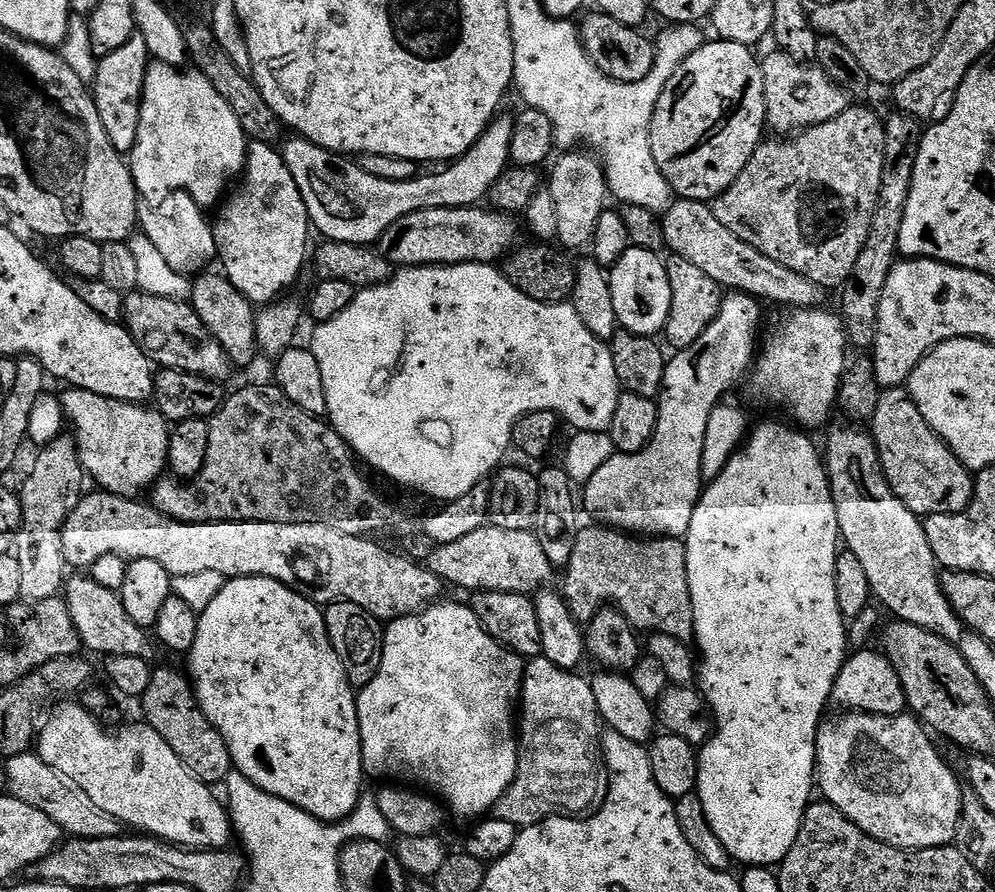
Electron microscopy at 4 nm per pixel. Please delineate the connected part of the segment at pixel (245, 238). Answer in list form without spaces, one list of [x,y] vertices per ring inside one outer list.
[[[257,140],[251,141],[248,145],[248,161],[244,163],[239,184],[240,189],[236,193],[233,191],[223,201],[219,209],[220,217],[214,220],[218,260],[219,263],[224,263],[222,272],[230,283],[252,301],[253,305],[263,306],[281,299],[291,289],[288,287],[299,278],[300,271],[304,268],[304,255],[308,252],[308,232],[310,233],[306,202],[299,193],[293,175],[287,169],[281,149]]]

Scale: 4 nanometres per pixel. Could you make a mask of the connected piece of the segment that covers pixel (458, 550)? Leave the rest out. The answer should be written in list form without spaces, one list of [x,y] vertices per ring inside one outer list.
[[[489,523],[474,530],[474,534],[466,534],[429,549],[428,557],[422,560],[424,567],[440,577],[445,585],[457,584],[468,594],[498,590],[506,594],[532,596],[545,587],[554,575],[553,566],[538,543],[535,531],[502,530]]]

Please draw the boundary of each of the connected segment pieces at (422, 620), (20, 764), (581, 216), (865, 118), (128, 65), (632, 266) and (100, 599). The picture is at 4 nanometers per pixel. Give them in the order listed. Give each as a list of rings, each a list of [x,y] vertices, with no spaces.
[[[444,603],[430,604],[413,616],[403,616],[393,620],[384,629],[382,666],[375,678],[365,688],[359,689],[356,697],[360,737],[362,738],[364,774],[365,777],[371,779],[373,776],[376,780],[384,780],[380,782],[403,782],[408,786],[419,786],[421,789],[435,794],[441,801],[448,800],[449,805],[447,804],[447,807],[449,809],[452,807],[458,815],[480,818],[495,809],[496,803],[500,801],[502,794],[512,785],[516,777],[516,767],[518,766],[518,728],[516,723],[518,720],[520,687],[524,684],[525,661],[516,652],[512,652],[498,643],[482,627],[480,620],[474,614],[474,610],[467,603]]]
[[[31,751],[23,752],[21,756],[7,757],[8,788],[7,791],[14,798],[26,802],[26,806],[34,806],[34,810],[42,810],[50,822],[59,826],[61,833],[72,838],[89,840],[90,838],[110,838],[119,836],[122,832],[120,821],[115,820],[102,806],[94,803],[94,798],[74,782],[74,778],[66,778],[54,766],[42,762],[38,754]]]
[[[564,150],[555,157],[552,168],[552,181],[546,184],[547,191],[552,193],[554,207],[558,213],[558,234],[556,240],[565,249],[580,248],[591,245],[598,218],[606,211],[607,200],[610,200],[608,179],[604,166],[595,155],[584,150]]]
[[[849,106],[842,114],[830,118],[830,122],[813,124],[811,128],[803,129],[791,138],[772,139],[776,140],[765,139],[756,147],[750,162],[746,162],[742,174],[738,174],[738,178],[734,178],[734,182],[729,188],[711,201],[710,207],[714,218],[718,218],[718,222],[722,222],[722,226],[726,226],[726,230],[730,230],[730,234],[738,234],[738,238],[742,242],[746,242],[750,246],[754,246],[754,250],[766,254],[766,258],[774,258],[774,262],[782,262],[782,266],[786,266],[786,270],[794,270],[798,274],[810,278],[810,282],[818,282],[823,288],[839,289],[847,280],[850,270],[854,270],[854,262],[858,262],[858,254],[862,254],[862,246],[866,246],[866,234],[870,234],[870,218],[874,218],[874,206],[878,202],[878,186],[882,186],[884,120],[876,117],[868,108]]]
[[[134,35],[128,42],[118,46],[118,50],[99,57],[96,80],[90,85],[92,97],[98,106],[98,118],[102,118],[102,127],[106,130],[106,138],[110,138],[112,145],[122,154],[131,153],[138,142],[138,118],[142,118],[142,94],[149,63],[146,38]]]
[[[629,246],[626,254],[622,254],[620,261],[610,270],[608,285],[610,294],[614,294],[614,314],[623,331],[651,337],[663,333],[670,318],[672,291],[668,269],[665,261],[660,259],[655,252]]]
[[[76,574],[69,577],[64,587],[64,599],[67,602],[70,616],[78,630],[81,645],[101,656],[129,654],[149,662],[155,661],[157,645],[149,633],[135,624],[128,616],[121,595],[112,589],[100,586],[90,576]]]

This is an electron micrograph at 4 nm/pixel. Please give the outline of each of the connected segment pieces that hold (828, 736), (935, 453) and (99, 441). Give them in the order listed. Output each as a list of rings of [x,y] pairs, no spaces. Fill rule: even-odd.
[[[848,712],[833,724],[821,723],[816,733],[816,784],[823,799],[870,838],[895,848],[943,848],[956,839],[963,800],[961,781],[948,769],[932,745],[929,729],[911,714],[871,716],[869,712]]]
[[[907,387],[881,391],[878,410],[870,421],[872,441],[890,482],[890,490],[914,515],[958,514],[972,501],[973,473],[946,446],[946,442],[922,418]]]
[[[69,387],[67,391],[60,396],[60,405],[71,427],[76,427],[74,439],[85,473],[115,496],[136,498],[139,492],[147,493],[168,468],[169,421],[152,406],[111,400],[81,388]]]

